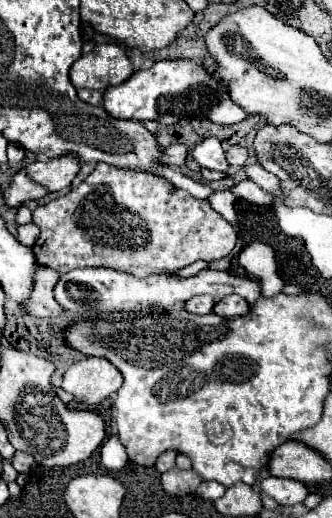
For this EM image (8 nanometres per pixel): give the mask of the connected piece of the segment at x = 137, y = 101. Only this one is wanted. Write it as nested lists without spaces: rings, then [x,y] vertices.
[[[160,60],[152,68],[132,74],[124,84],[110,86],[104,92],[104,108],[120,120],[156,120],[176,124],[182,118],[206,118],[214,124],[230,126],[246,118],[244,110],[230,100],[226,86],[216,80],[202,64],[192,60]]]

